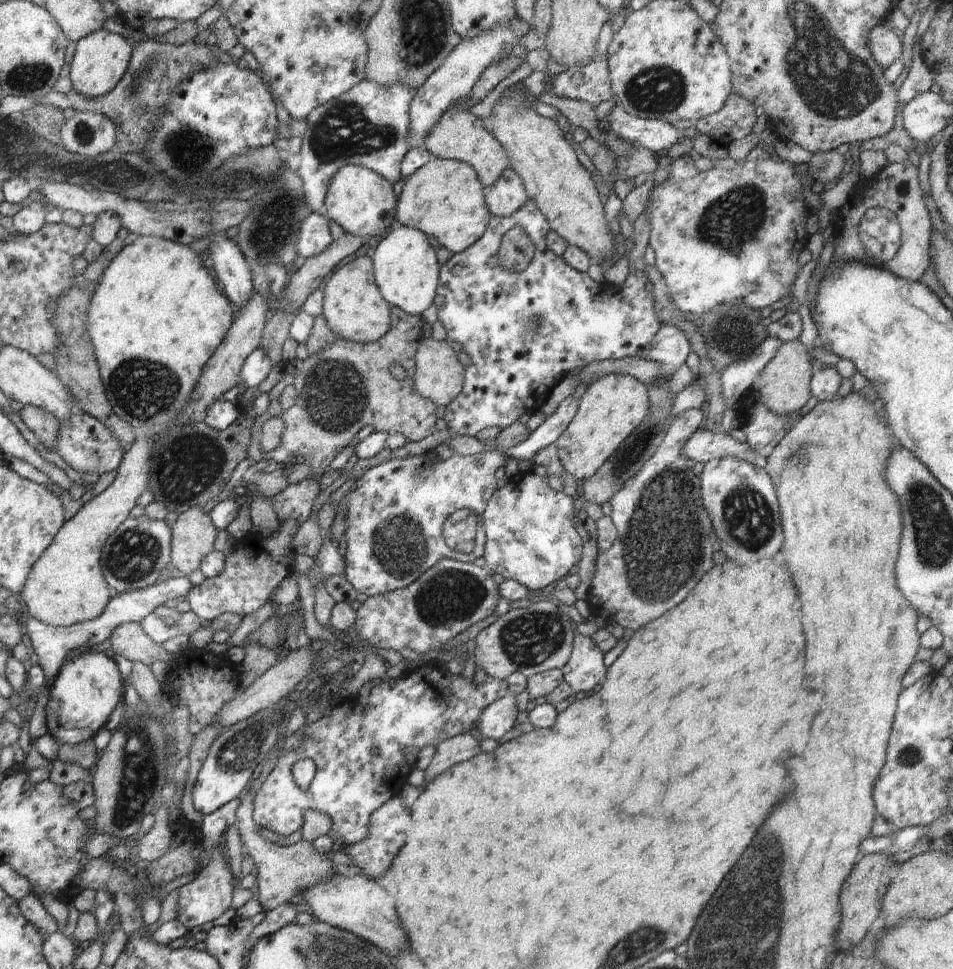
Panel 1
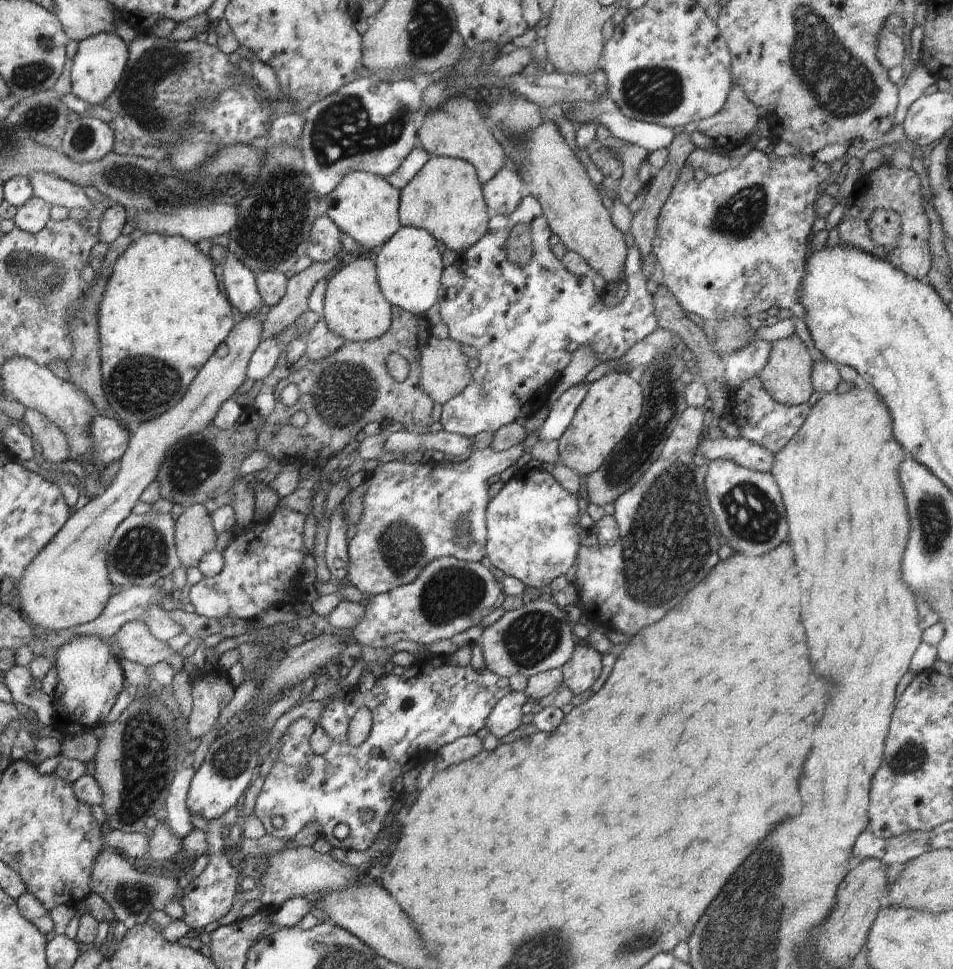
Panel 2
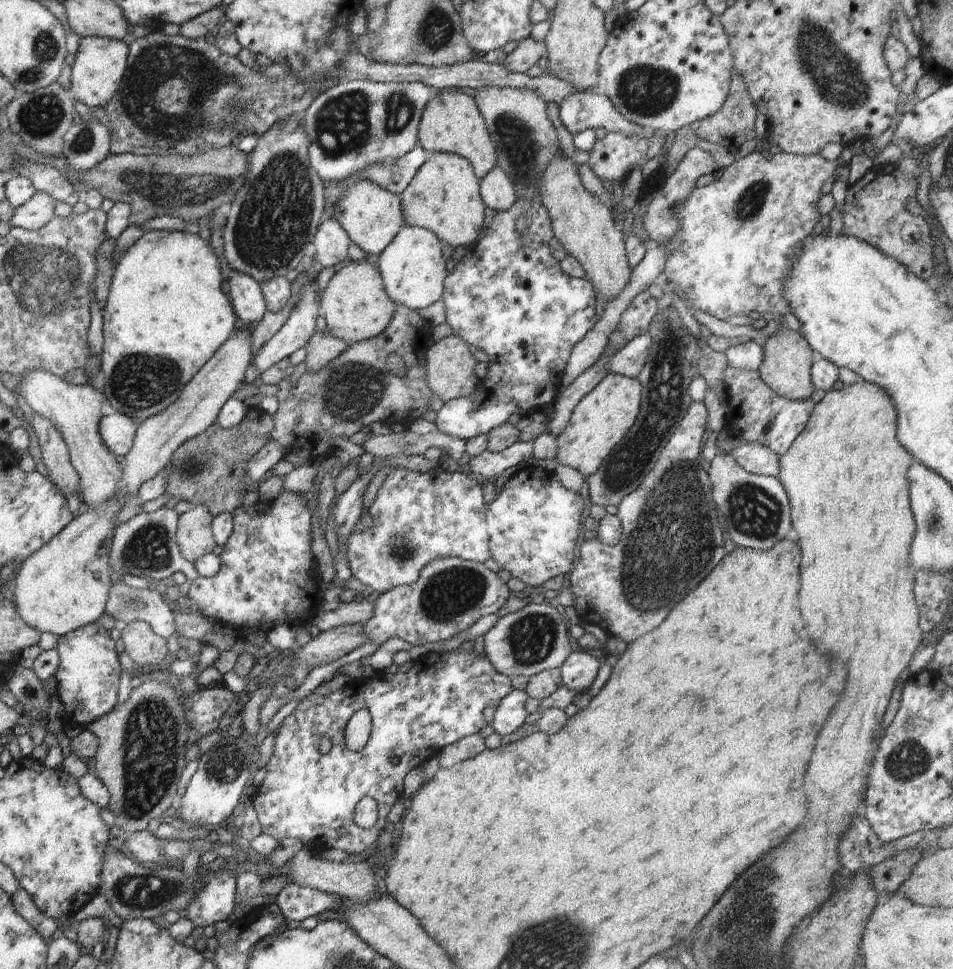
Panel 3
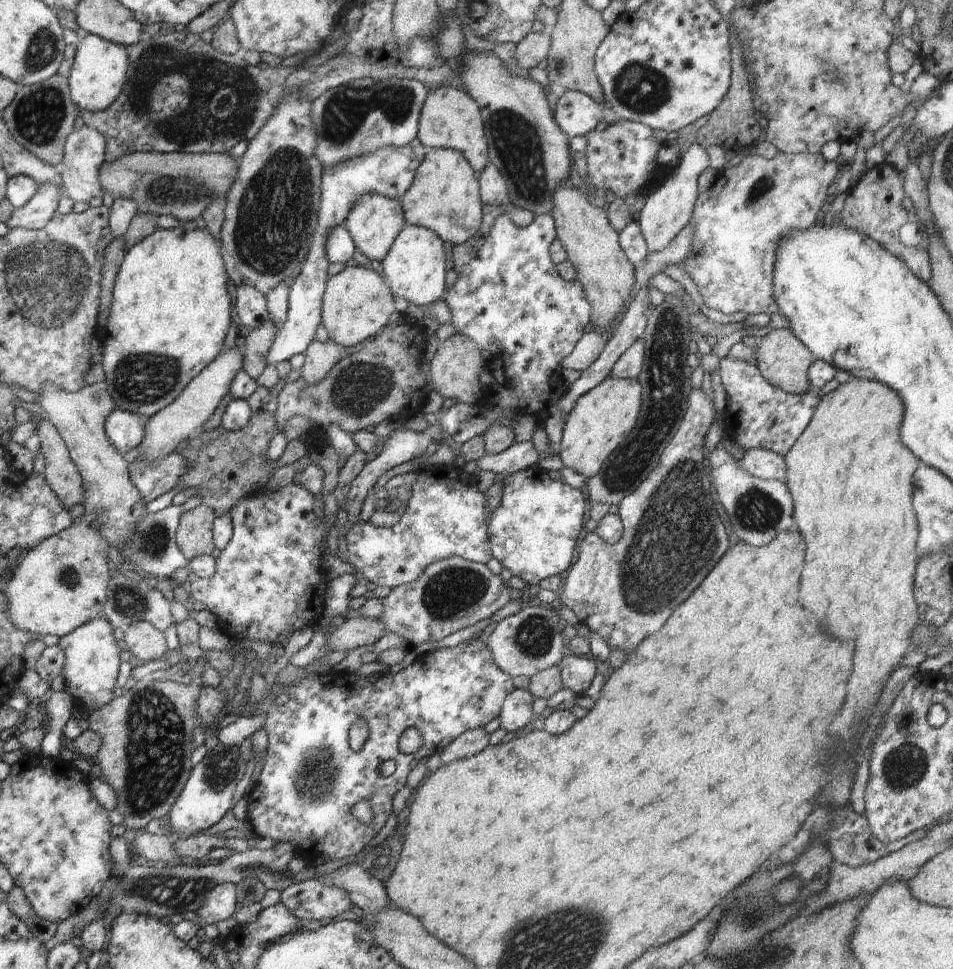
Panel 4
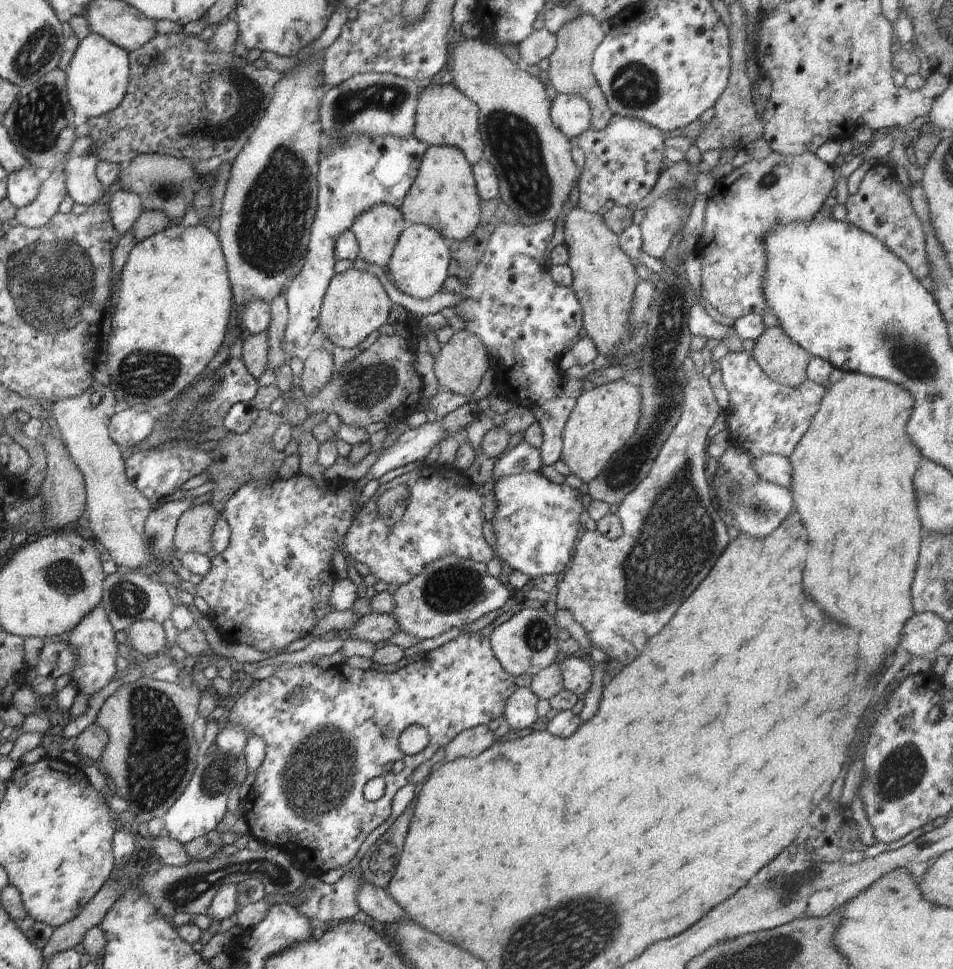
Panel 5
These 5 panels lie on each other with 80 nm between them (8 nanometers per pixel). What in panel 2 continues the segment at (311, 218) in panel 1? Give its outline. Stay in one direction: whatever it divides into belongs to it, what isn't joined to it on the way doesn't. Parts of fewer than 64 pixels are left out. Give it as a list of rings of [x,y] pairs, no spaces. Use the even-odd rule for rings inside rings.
[[[327,215],[319,216],[312,227],[305,254],[314,263],[327,263],[343,250],[342,231]]]

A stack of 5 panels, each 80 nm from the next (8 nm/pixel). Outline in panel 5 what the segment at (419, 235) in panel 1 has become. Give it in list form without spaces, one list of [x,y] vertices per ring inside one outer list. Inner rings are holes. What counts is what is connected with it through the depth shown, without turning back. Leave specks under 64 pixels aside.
[[[411,223],[402,231],[386,271],[400,292],[422,300],[430,298],[443,286],[444,280],[448,278],[451,260],[446,239],[437,230],[425,224]]]

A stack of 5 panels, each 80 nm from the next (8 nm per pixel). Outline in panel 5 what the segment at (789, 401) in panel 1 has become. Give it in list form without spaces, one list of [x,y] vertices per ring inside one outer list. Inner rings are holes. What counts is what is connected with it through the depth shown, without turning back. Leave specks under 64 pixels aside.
[[[779,326],[766,327],[750,353],[772,380],[790,388],[807,379],[806,367],[813,357]]]

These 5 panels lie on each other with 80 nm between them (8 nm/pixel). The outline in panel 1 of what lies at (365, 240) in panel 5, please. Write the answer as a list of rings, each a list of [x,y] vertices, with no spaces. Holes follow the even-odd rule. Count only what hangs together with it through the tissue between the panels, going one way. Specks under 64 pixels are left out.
[[[346,164],[332,176],[328,184],[325,217],[334,220],[349,234],[378,239],[378,236],[387,234],[396,225],[397,188],[364,166]]]

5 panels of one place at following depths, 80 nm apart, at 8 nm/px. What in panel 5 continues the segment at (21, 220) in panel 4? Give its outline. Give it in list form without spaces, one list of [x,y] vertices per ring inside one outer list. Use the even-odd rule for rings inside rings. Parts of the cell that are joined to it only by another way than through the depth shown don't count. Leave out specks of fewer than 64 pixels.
[[[64,167],[54,170],[46,180],[41,182],[38,196],[28,205],[15,209],[12,223],[30,228],[48,224],[59,212],[59,206],[67,195]]]

